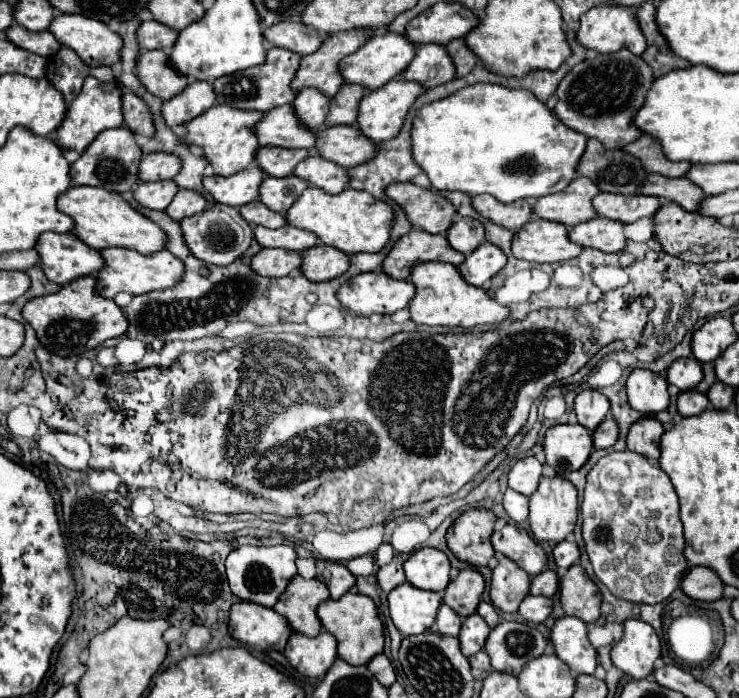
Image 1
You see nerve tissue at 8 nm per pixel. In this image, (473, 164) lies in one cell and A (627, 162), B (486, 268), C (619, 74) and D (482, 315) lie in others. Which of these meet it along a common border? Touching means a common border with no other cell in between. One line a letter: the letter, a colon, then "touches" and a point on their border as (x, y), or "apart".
A: touches (582, 156)
B: apart
C: touches (568, 126)
D: apart

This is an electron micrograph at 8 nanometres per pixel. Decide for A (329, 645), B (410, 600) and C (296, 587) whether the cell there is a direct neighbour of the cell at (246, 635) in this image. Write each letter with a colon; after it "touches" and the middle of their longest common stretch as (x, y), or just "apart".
A: touches (286, 641)
B: apart
C: touches (283, 617)

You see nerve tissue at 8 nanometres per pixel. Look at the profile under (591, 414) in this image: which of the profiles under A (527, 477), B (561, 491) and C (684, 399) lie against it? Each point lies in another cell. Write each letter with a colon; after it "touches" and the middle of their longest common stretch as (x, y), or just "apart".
A: apart
B: apart
C: apart

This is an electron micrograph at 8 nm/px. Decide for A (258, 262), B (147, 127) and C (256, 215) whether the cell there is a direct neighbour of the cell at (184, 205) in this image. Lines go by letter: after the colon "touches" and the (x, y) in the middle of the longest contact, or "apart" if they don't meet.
A: apart
B: apart
C: apart

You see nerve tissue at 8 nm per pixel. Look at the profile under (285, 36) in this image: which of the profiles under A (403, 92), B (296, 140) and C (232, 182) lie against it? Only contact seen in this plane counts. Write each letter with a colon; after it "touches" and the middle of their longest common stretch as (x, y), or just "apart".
A: apart
B: apart
C: apart

